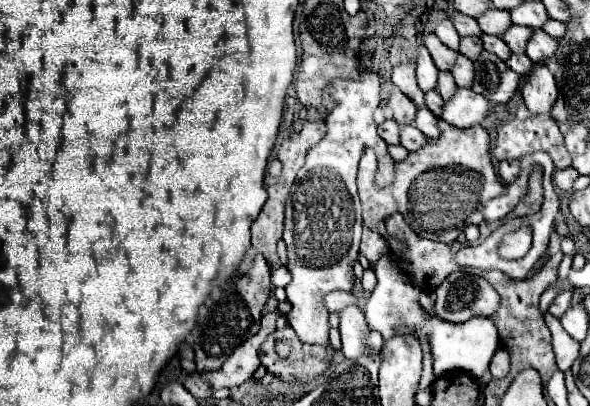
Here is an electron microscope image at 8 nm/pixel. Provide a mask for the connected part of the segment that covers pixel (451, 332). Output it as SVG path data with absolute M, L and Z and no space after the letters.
M389 255L381 257L375 263L373 271L377 275L377 287L363 307L365 321L371 331L379 331L383 335L383 339L391 339L393 335L399 335L399 333L425 335L431 345L433 369L435 369L437 377L447 371L453 371L453 369L459 369L459 371L463 369L463 371L471 373L473 377L481 377L487 371L489 361L491 361L495 349L499 347L499 335L489 317L473 317L473 319L469 319L465 323L457 323L457 325L441 321L435 315L427 315L421 309L421 305L417 301L417 297L421 293L419 287L411 285L409 277L399 271L393 257L389 257Z

